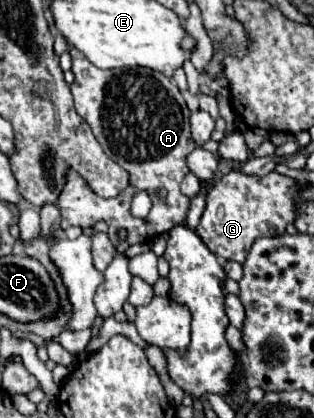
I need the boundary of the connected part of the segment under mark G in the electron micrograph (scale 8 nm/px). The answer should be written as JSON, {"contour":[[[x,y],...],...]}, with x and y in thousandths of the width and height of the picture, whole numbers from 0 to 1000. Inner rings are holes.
{"contour":[[[736,409],[672,447],[659,467],[659,495],[621,553],[672,605],[723,624],[774,629],[787,596],[818,567],[908,557],[908,543],[939,524],[933,486],[946,481],[946,462],[946,433],[876,409],[844,423],[799,423]]]}

